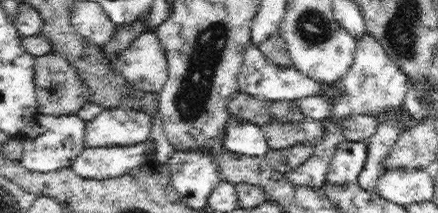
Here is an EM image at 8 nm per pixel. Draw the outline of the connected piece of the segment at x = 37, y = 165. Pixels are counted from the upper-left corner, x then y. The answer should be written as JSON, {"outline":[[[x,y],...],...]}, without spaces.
{"outline":[[[37,113],[34,120],[17,135],[21,140],[22,156],[19,161],[30,171],[49,172],[70,168],[73,161],[86,149],[84,144],[86,121],[73,115],[43,115]]]}

